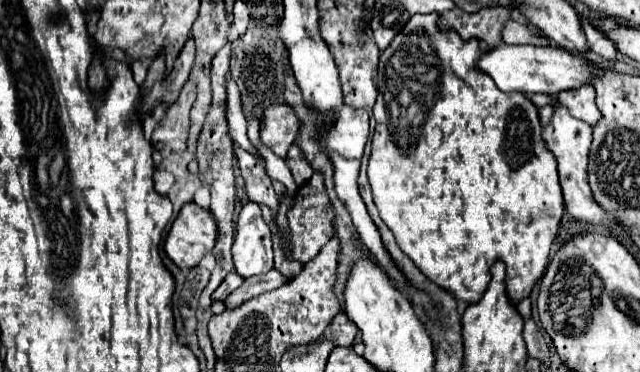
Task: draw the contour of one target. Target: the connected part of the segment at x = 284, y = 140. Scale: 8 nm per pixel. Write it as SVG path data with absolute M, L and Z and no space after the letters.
M272 104L264 110L264 126L260 142L268 146L278 158L286 158L288 148L298 134L298 118L288 104Z

